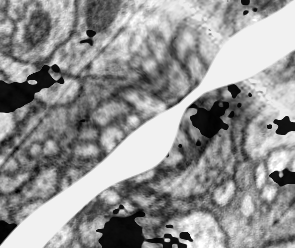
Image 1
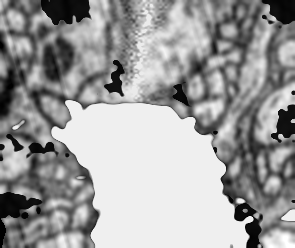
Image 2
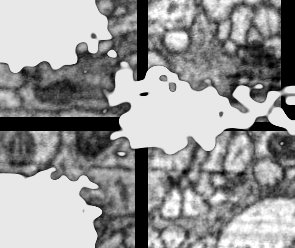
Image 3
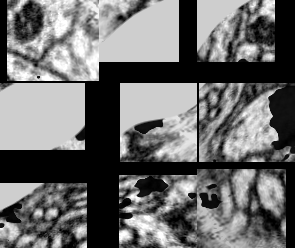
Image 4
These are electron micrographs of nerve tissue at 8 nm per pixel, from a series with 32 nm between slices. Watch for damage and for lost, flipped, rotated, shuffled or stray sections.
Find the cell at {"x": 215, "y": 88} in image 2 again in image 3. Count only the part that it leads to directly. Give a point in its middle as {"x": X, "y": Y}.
{"x": 195, "y": 204}

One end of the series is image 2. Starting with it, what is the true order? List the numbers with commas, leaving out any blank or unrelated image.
2, 4, 1, 3

